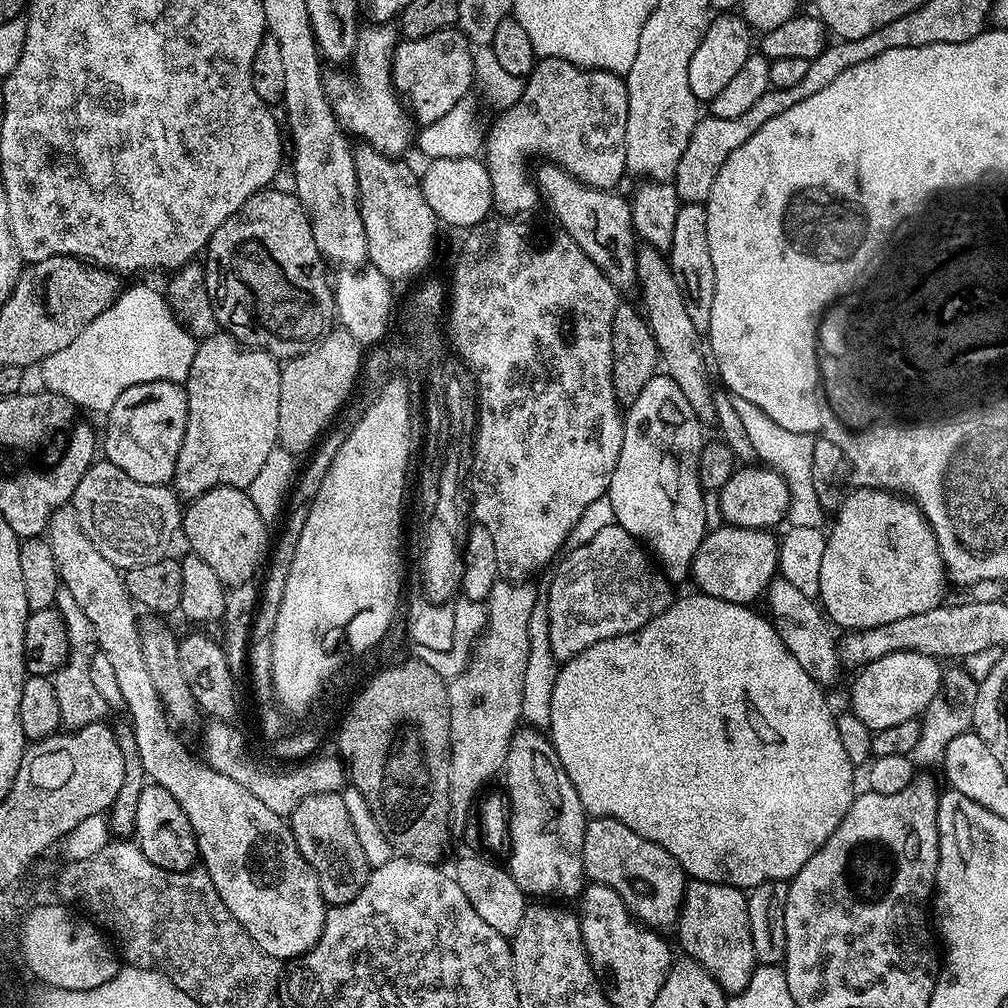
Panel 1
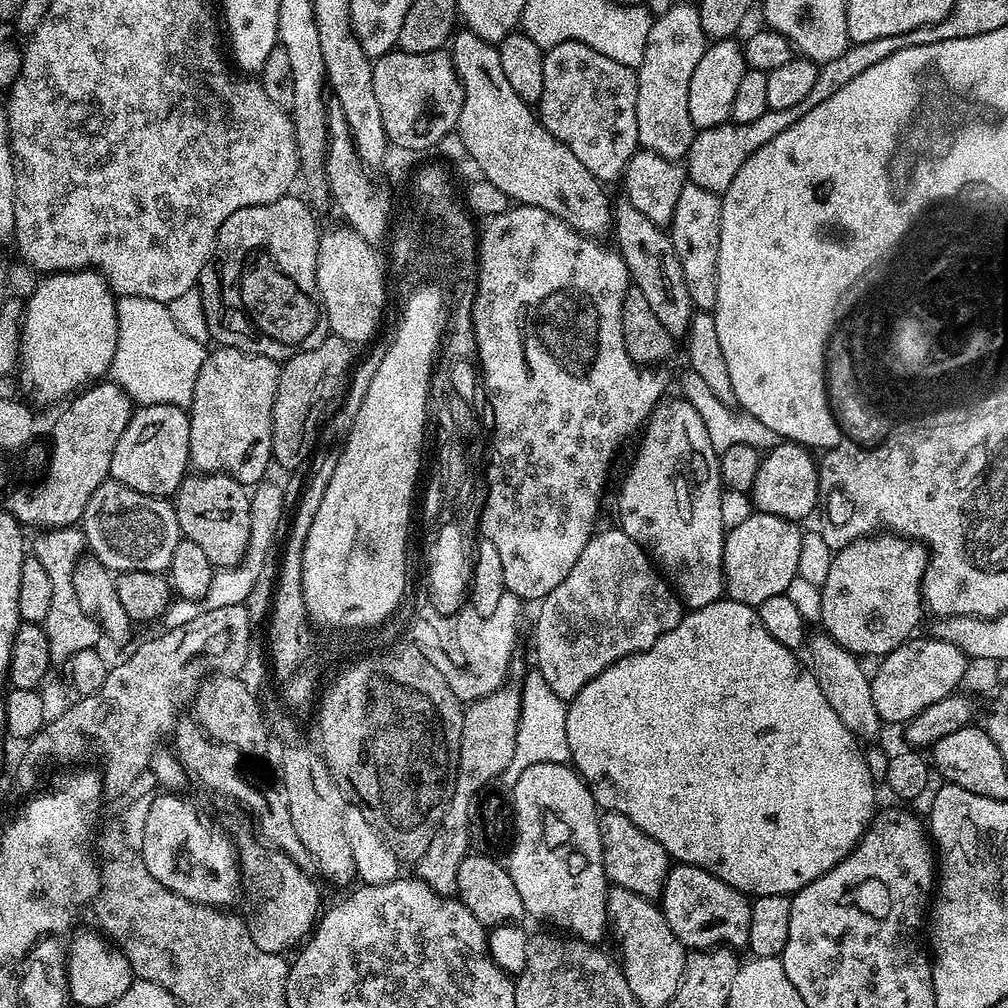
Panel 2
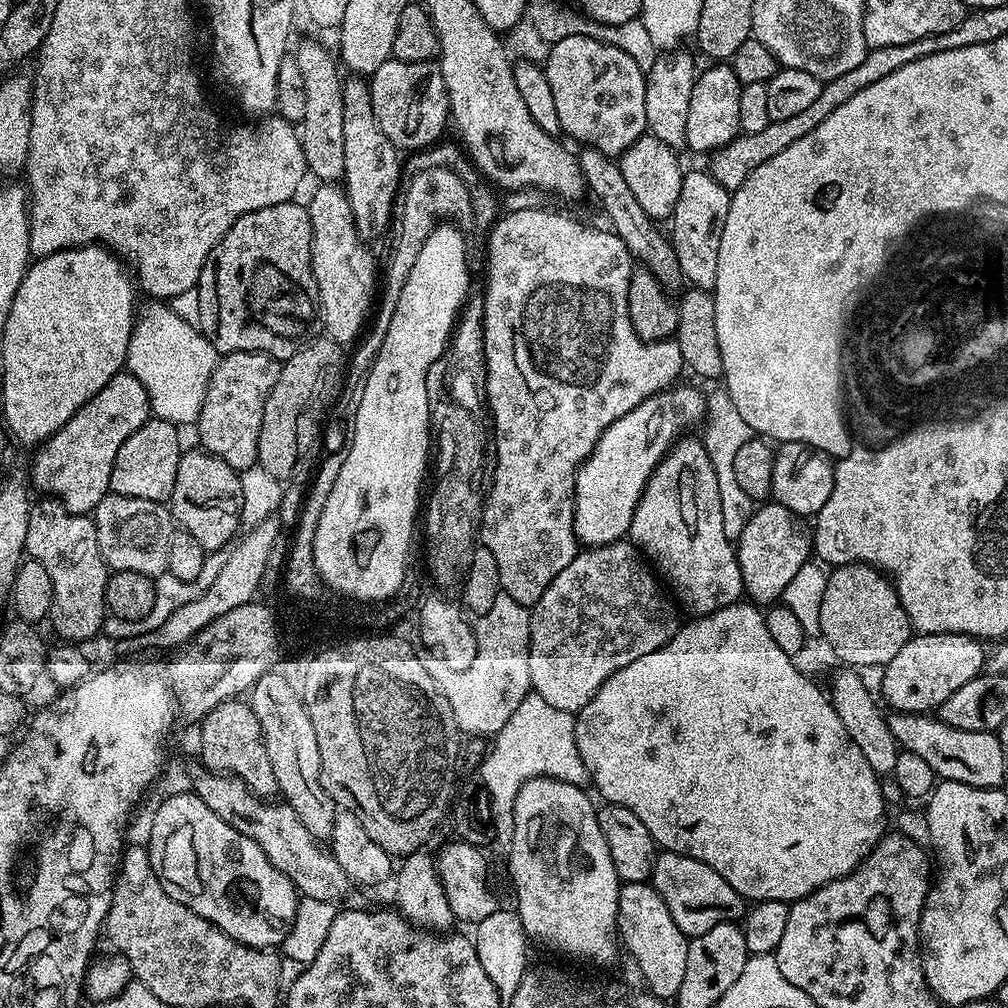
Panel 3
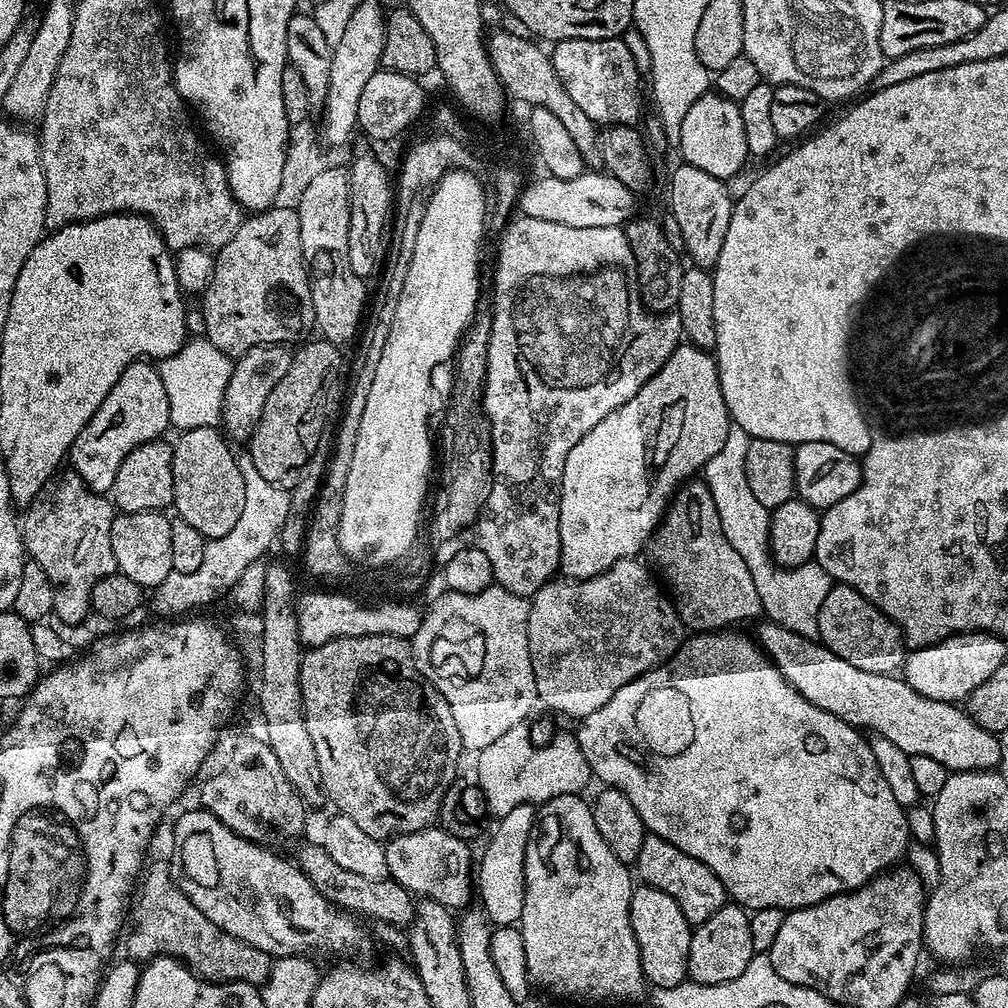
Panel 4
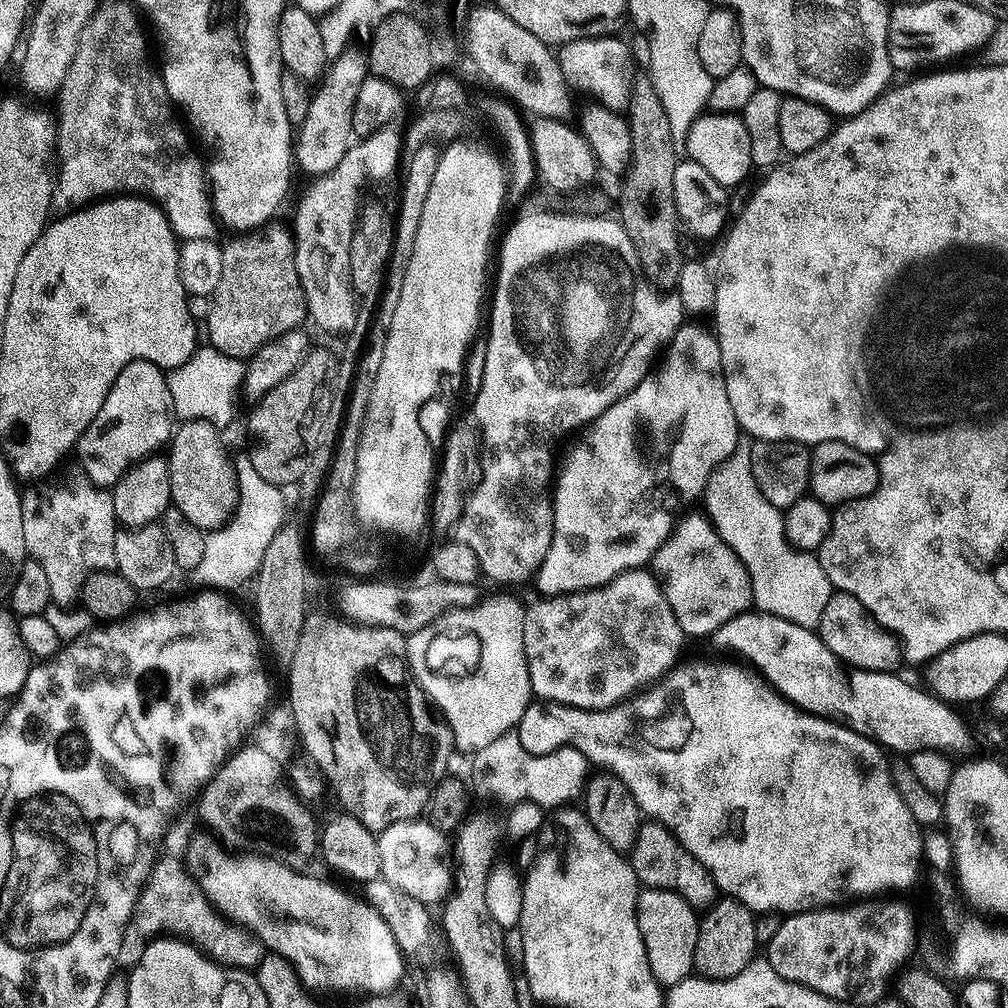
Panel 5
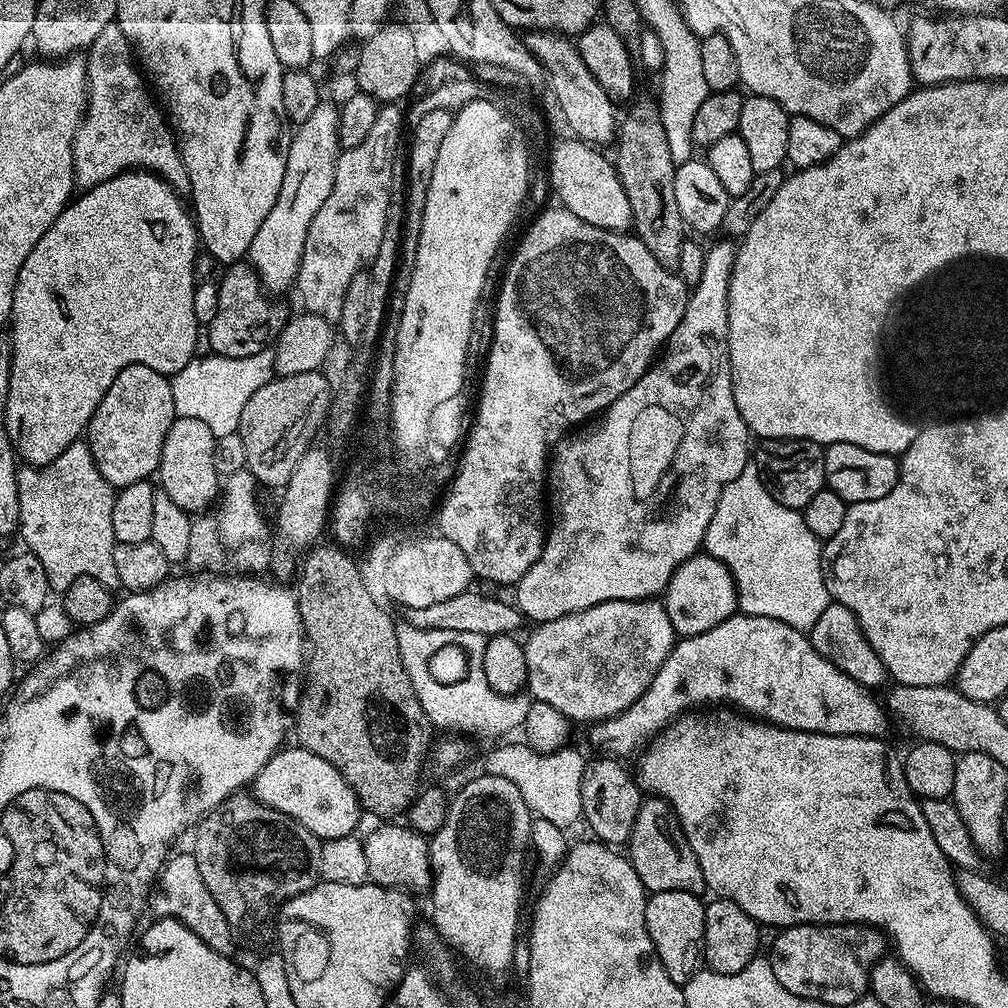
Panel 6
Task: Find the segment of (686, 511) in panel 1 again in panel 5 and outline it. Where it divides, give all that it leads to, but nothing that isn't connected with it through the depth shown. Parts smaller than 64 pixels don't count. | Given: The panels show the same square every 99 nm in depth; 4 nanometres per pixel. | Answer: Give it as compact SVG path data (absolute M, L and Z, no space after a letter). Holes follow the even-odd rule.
M699 515L685 517L654 558L666 602L688 638L711 637L732 616L741 616L753 607L748 571L722 542L707 515Z

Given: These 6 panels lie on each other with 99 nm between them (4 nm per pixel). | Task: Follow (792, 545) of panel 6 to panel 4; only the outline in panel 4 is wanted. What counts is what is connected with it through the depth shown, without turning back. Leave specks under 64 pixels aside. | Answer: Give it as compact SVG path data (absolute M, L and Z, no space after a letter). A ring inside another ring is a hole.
M735 426L731 428L726 434L726 442L722 442L722 450L718 450L718 454L714 454L714 458L704 464L702 479L710 490L710 496L714 498L714 510L718 510L718 522L722 522L722 534L726 534L726 542L738 550L742 562L746 562L746 570L750 570L750 578L754 578L754 590L758 590L763 615L771 623L780 624L794 634L816 640L818 610L822 610L822 602L833 588L834 581L815 562L799 564L796 568L782 568L773 560L768 550L770 510L762 506L758 498L754 498L750 482L746 482L749 439L746 430Z

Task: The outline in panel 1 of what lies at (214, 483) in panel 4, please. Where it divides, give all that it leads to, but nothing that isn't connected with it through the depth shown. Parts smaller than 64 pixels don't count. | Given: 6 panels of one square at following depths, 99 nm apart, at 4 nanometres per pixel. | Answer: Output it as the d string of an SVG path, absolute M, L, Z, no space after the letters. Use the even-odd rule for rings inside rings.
M211 488L189 504L192 505L189 508L187 505L182 512L182 536L188 539L192 547L189 549L214 569L214 574L218 574L225 586L249 583L260 563L263 560L265 563L270 540L268 544L269 525L262 514L254 510L254 502L250 502L247 491L243 488Z

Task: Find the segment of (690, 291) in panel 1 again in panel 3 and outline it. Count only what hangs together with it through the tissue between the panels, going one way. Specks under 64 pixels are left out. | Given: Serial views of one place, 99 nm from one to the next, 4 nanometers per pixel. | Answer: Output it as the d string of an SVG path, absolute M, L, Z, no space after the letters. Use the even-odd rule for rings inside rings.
M685 171L682 194L678 194L678 202L670 217L670 239L681 277L693 288L707 292L715 289L718 282L718 250L722 246L722 230L726 230L726 214L730 214L731 201L729 189L718 186L707 171Z

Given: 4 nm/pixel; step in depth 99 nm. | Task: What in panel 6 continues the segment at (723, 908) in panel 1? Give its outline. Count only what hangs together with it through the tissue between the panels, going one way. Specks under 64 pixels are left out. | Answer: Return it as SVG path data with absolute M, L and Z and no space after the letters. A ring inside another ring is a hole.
M648 798L641 803L634 830L626 845L626 855L634 866L644 891L649 894L678 890L700 896L705 891L702 866L694 850L690 850L680 825L676 823L672 808L662 798Z

